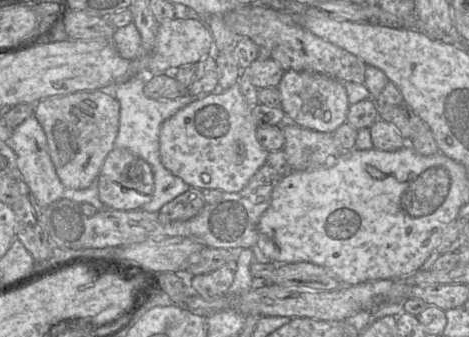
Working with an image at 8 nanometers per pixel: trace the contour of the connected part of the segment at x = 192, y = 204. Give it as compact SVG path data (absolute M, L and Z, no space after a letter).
M190 187L185 193L166 203L158 211L163 223L185 221L196 216L204 207L202 190Z

